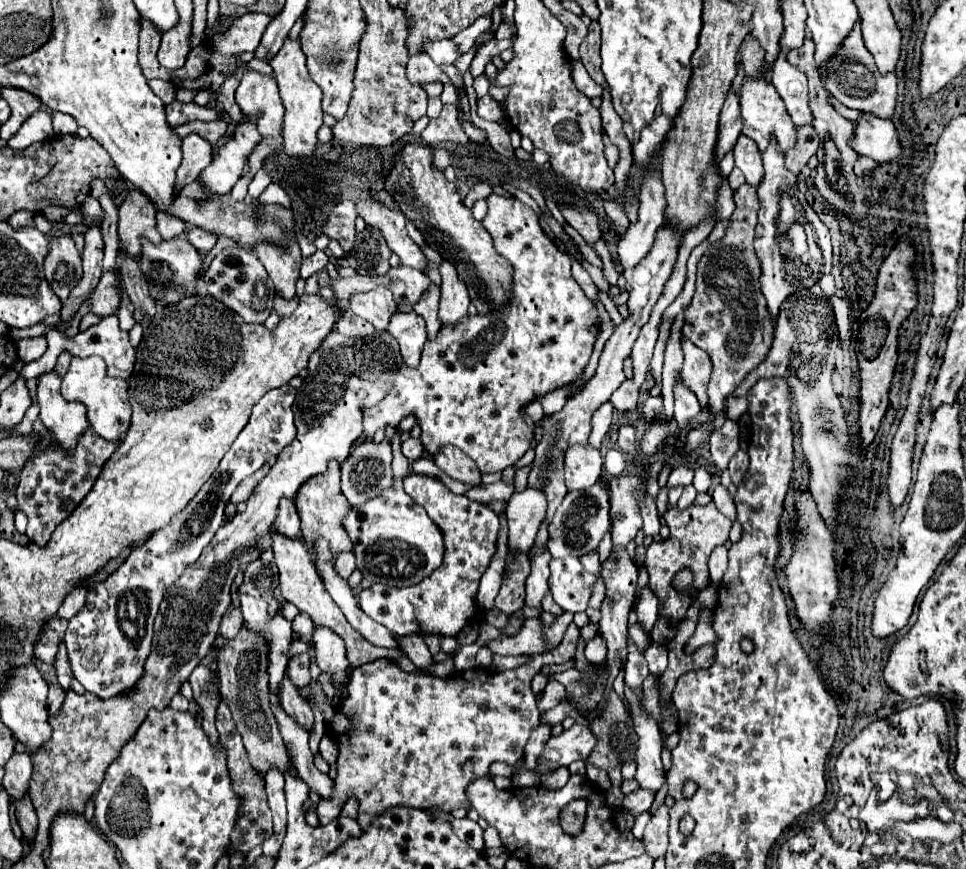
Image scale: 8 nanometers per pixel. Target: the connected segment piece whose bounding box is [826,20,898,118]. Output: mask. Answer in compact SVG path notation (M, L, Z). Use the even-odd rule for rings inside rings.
M860 20L854 26L854 30L850 32L850 38L846 38L846 42L842 46L842 54L838 54L838 58L834 58L834 62L830 62L830 70L826 74L826 88L832 92L832 96L836 96L848 108L872 112L882 118L894 116L894 108L898 102L896 76L894 74L888 74L888 76L878 74L874 58L868 54L866 46L864 46Z

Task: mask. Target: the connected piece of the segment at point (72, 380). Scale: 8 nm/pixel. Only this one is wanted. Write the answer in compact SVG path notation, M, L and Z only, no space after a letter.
M98 356L72 358L68 374L62 378L62 396L66 402L82 402L88 408L88 422L92 430L104 440L122 440L130 428L128 382L106 376L106 364Z

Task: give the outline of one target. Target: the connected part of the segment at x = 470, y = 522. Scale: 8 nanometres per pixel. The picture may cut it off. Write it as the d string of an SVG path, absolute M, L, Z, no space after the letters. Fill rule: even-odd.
M410 474L404 478L404 490L412 496L412 500L428 512L428 516L438 524L444 534L446 554L444 562L434 574L424 578L420 584L406 588L384 588L382 584L374 584L358 594L360 608L384 624L398 636L406 634L438 634L438 636L456 636L466 624L470 624L476 614L482 610L476 604L476 590L480 576L486 572L492 554L494 542L500 530L498 516L486 506L478 502L470 502L466 496L452 494L446 484L432 476Z

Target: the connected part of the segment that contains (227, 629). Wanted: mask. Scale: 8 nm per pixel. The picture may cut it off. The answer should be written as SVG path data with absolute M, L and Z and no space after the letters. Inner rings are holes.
M228 608L228 612L224 614L222 622L220 622L220 634L226 640L232 640L242 628L242 612L240 608Z

